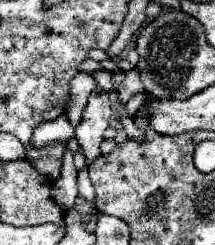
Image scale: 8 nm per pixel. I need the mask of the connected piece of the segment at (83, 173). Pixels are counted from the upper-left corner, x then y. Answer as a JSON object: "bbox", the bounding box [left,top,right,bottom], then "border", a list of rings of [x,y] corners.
{"bbox":[78,170,94,202],"border":[[[80,170],[80,172],[78,172],[78,192],[80,192],[80,196],[84,196],[86,200],[94,202],[94,186],[90,184],[88,170]]]}

